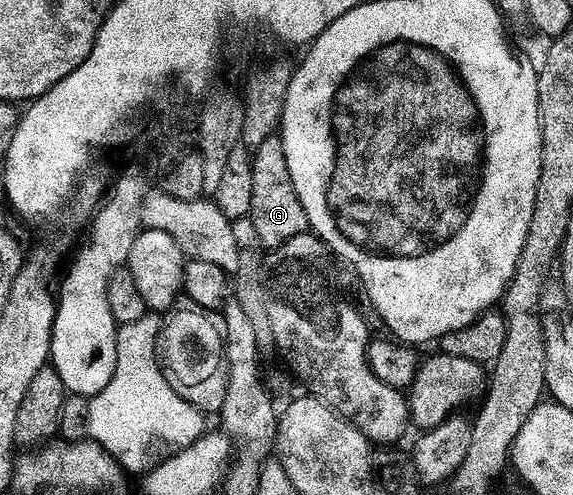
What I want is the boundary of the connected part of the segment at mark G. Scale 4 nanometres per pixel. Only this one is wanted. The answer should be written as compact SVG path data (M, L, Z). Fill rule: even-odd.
M275 135L253 152L252 167L252 211L250 218L256 223L256 232L266 251L279 249L288 239L296 239L296 235L311 232L308 211L304 211L304 203L300 203L300 195L296 195L296 187L292 183L292 171L288 171L288 155L284 151L281 136Z

